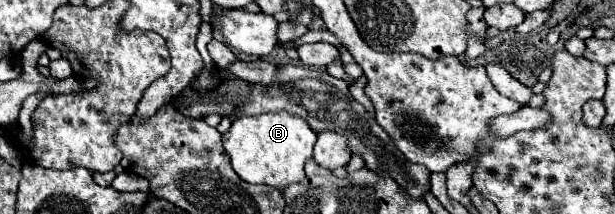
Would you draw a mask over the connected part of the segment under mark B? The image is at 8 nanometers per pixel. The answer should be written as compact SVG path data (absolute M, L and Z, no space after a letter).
M287 111L235 117L231 129L223 135L223 147L231 157L235 173L247 183L263 183L277 189L285 189L287 185L305 179L303 165L311 157L315 141L317 133L307 125L307 121Z

